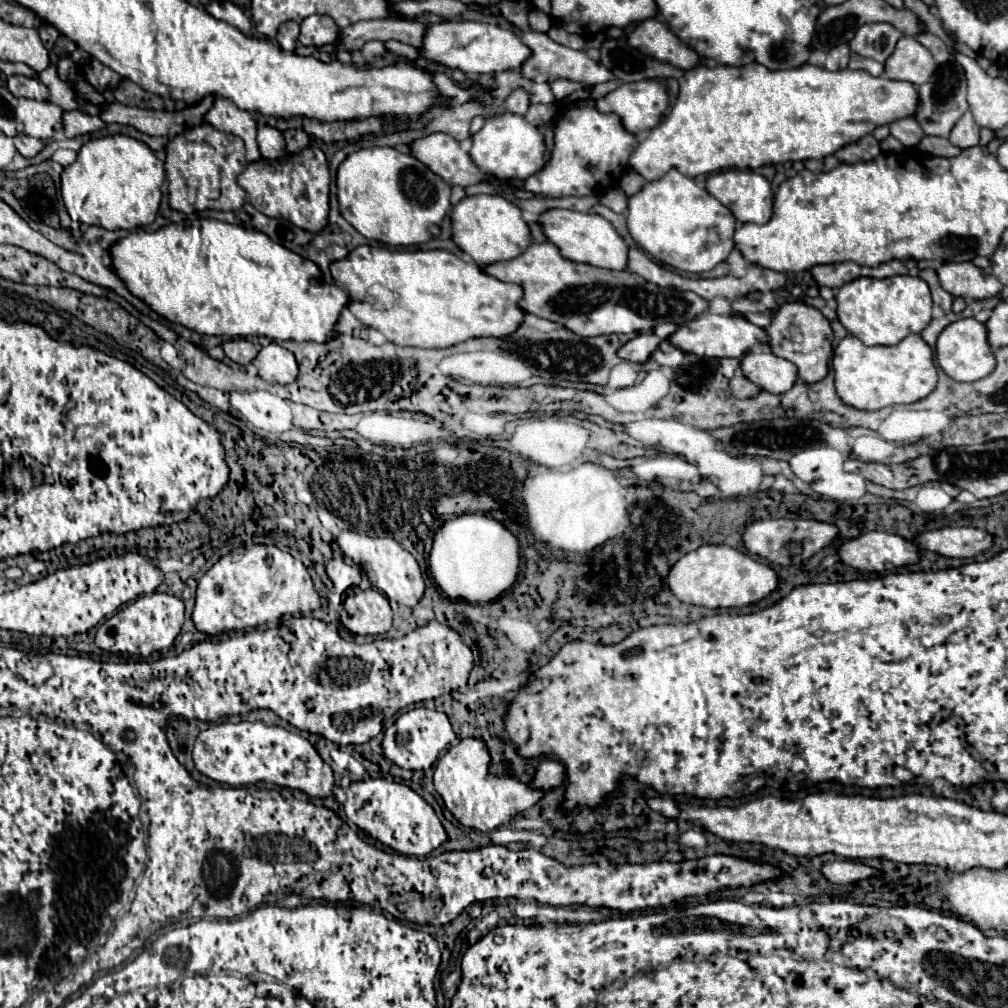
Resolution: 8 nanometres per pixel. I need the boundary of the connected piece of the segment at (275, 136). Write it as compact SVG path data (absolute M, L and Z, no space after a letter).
M263 126L257 130L257 144L259 144L261 156L267 160L277 160L285 154L283 134L271 126Z

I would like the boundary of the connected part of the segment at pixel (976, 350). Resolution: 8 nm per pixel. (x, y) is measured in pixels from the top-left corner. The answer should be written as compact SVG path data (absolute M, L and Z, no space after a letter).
M963 318L949 324L937 340L937 364L957 382L975 382L989 376L995 370L997 360L993 356L987 334L987 326L975 318Z

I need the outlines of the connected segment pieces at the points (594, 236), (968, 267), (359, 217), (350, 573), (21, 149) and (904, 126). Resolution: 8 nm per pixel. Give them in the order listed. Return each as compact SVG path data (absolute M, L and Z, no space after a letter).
M547 210L541 214L539 218L545 236L549 238L549 242L553 242L559 250L561 256L573 262L583 262L583 264L591 264L591 266L599 266L599 268L607 268L607 270L625 270L627 268L627 260L629 260L629 248L625 244L625 240L621 238L621 234L613 228L613 224L609 220L605 220L599 214L591 214L591 212L575 212L575 210Z
M945 262L937 274L943 288L953 296L983 300L993 298L1003 290L1003 284L993 274L985 274L971 262Z
M363 148L349 154L337 170L337 200L343 218L365 238L377 240L389 246L417 246L437 236L441 220L451 210L449 204L451 186L437 174L433 174L423 162L407 152L395 148Z
M343 560L329 562L327 564L327 574L329 574L329 578L333 580L335 586L343 586L343 588L359 586L359 582L361 582L361 570L357 566L353 568L353 566L345 564Z
M17 134L17 136L13 138L13 142L15 142L17 152L19 152L21 156L25 156L25 158L33 158L33 156L37 156L37 154L43 150L43 142L37 140L37 138L31 138L31 136L27 136L27 134Z
M913 116L895 120L889 124L889 128L891 128L891 136L903 142L903 146L917 146L925 136L923 128L919 128L919 122Z

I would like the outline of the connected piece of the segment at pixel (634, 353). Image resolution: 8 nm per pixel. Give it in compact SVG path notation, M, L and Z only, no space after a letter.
M639 334L637 338L629 340L623 348L619 348L619 358L643 364L651 358L651 354L659 348L659 344L661 338L657 338L655 334Z

